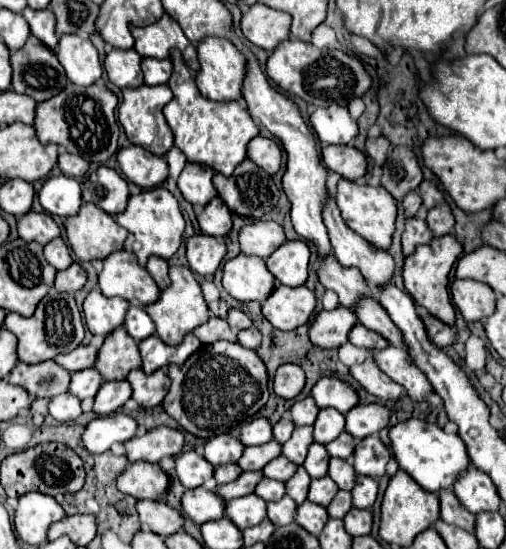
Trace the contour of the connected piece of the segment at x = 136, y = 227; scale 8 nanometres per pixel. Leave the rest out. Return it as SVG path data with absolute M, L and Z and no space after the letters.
M162 186L152 190L142 190L138 196L130 196L128 208L116 214L116 222L128 230L124 250L134 252L140 266L146 266L146 260L150 256L160 256L168 260L178 250L184 234L184 216L178 208L178 202Z

